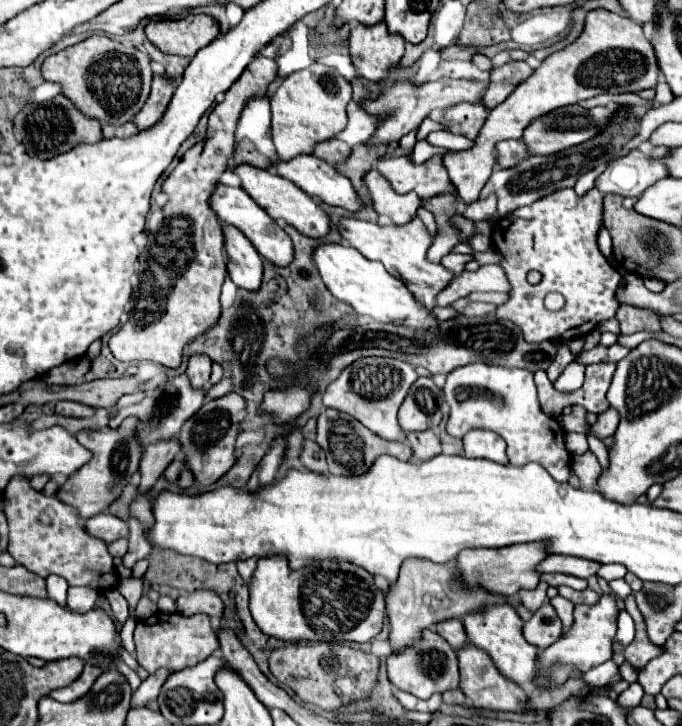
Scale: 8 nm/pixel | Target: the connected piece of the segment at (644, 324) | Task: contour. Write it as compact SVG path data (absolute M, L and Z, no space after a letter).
M620 305L616 319L620 323L622 333L636 333L636 331L648 331L648 333L662 333L660 317L650 309L640 309L634 305Z

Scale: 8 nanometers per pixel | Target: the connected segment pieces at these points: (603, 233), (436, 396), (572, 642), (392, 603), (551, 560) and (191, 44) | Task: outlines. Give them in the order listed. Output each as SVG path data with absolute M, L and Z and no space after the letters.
M602 225L600 231L598 231L596 243L598 243L598 249L602 251L602 255L604 255L606 259L610 259L610 257L612 257L612 241L610 241L610 233L606 231L604 225Z
M418 377L404 403L400 405L400 427L408 431L426 431L438 427L442 419L442 405L444 397L442 391L434 385L432 377Z
M602 595L600 601L592 607L582 605L574 609L574 623L564 639L558 639L548 649L538 655L540 675L536 677L536 685L548 685L552 679L556 683L564 683L570 677L570 667L578 667L580 671L588 671L608 659L612 659L612 639L616 635L616 619L618 619L618 605L614 595Z
M406 561L402 565L400 577L396 585L390 585L390 593L386 597L386 611L390 617L390 639L394 651L412 645L420 637L420 631L434 623L446 619L464 619L464 615L478 613L480 609L490 605L504 605L504 603L512 607L522 605L520 599L500 597L476 587L458 587L456 581L452 581L454 577L456 577L456 563L438 565L432 561Z
M550 555L544 559L544 563L538 565L542 573L554 571L554 573L566 573L566 575L576 575L582 579L588 579L590 575L596 575L602 565L596 561L588 561L584 557L572 557L572 555Z
M186 15L182 19L150 19L144 33L152 45L170 55L194 57L218 37L218 23L208 15Z

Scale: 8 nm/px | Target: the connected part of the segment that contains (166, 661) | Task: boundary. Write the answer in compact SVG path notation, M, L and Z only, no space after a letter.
M156 613L148 617L148 621L138 621L134 631L134 643L136 659L140 667L144 667L148 673L156 673L158 669L180 671L186 667L194 667L220 647L218 635L214 633L208 615L184 617L180 613Z

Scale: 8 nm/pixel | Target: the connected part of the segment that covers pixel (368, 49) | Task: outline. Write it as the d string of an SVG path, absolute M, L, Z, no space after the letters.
M384 21L376 25L358 25L350 33L350 55L352 63L356 65L356 75L360 79L366 79L368 83L376 83L386 77L386 69L392 63L398 63L404 55L404 37L400 33L388 33L388 27Z

